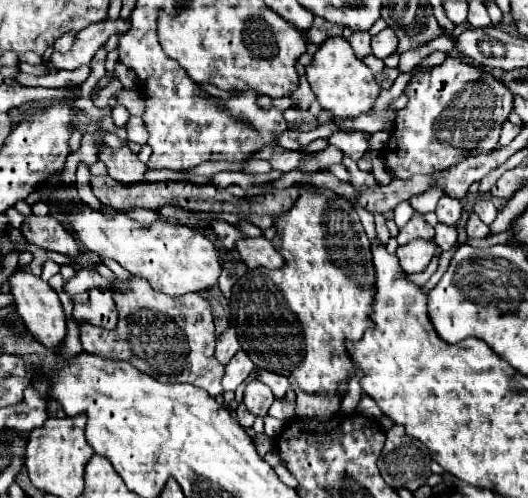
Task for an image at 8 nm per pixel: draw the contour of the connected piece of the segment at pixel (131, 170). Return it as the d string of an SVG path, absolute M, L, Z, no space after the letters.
M107 144L99 146L99 160L105 162L109 176L121 184L135 184L135 182L145 182L143 172L147 166L139 162L137 154L129 150L127 144L121 148L111 148Z

